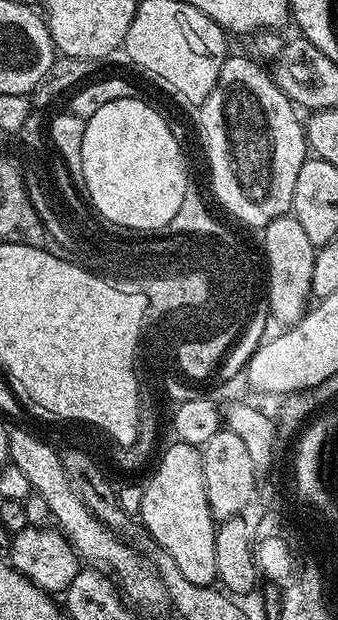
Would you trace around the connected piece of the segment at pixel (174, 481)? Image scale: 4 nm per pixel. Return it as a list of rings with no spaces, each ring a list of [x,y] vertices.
[[[172,443],[172,446],[165,451],[160,457],[160,466],[152,473],[152,478],[149,481],[143,482],[144,494],[142,495],[142,507],[138,514],[138,521],[142,528],[155,539],[156,542],[164,548],[166,555],[174,558],[174,563],[178,563],[179,570],[182,575],[186,575],[186,579],[190,579],[190,583],[198,583],[199,585],[212,585],[217,580],[216,572],[218,571],[217,563],[214,560],[214,539],[216,538],[217,520],[212,516],[212,508],[206,499],[206,479],[202,479],[202,459],[200,458],[200,449],[195,445],[186,445],[183,443]]]

